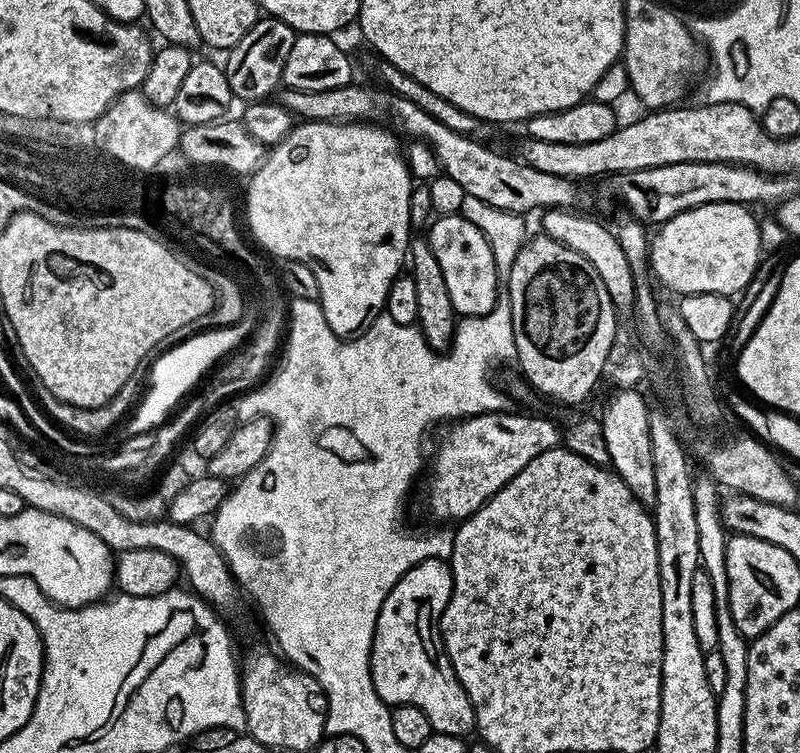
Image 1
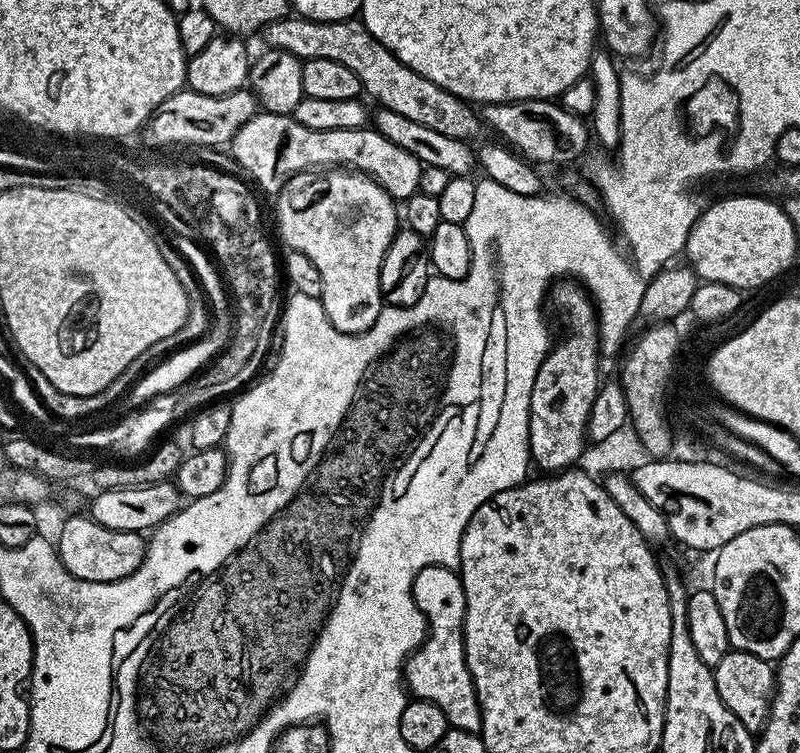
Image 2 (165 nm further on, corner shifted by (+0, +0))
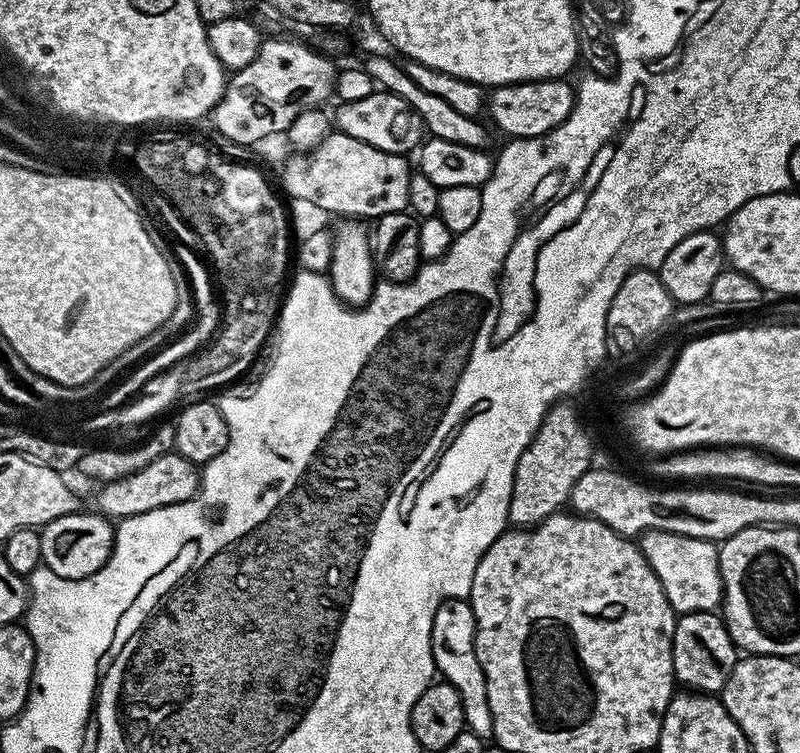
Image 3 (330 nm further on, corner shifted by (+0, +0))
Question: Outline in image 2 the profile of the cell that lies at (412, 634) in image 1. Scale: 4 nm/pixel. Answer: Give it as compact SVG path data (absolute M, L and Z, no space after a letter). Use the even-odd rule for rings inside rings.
M435 564L418 570L412 587L412 597L422 610L424 619L428 621L428 631L423 644L408 657L404 665L404 679L409 693L417 700L434 702L442 714L446 714L449 725L458 730L479 733L480 730L480 703L474 690L474 682L470 670L466 666L466 654L464 653L464 619L466 618L466 594L460 581L457 569L443 568Z

